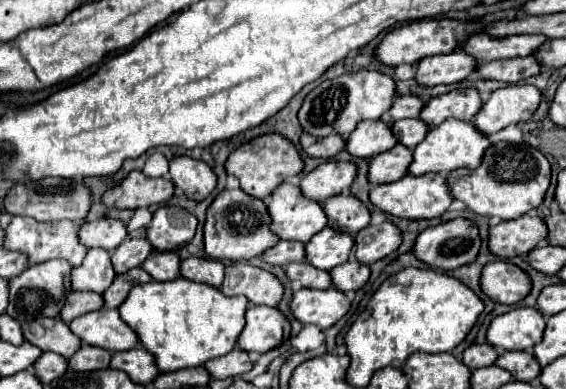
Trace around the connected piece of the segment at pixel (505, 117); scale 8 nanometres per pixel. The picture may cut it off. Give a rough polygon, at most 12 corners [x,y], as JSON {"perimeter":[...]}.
{"perimeter":[[534,85],[492,93],[474,123],[492,135],[528,121],[542,93]]}

